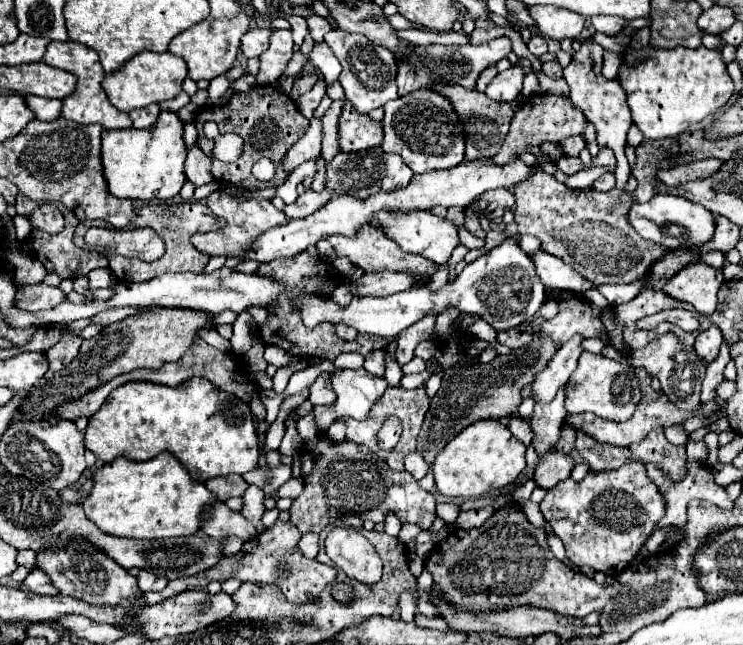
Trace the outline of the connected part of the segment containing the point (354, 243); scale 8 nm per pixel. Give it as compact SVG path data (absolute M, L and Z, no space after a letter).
M364 226L358 234L358 238L342 238L342 236L330 236L328 238L336 250L338 256L342 258L348 258L354 266L362 268L364 272L384 272L384 270L390 270L390 272L410 272L410 274L418 274L418 276L432 276L440 266L426 260L426 258L420 258L416 254L410 254L410 252L404 252L400 250L400 246L386 236L386 232L378 226Z

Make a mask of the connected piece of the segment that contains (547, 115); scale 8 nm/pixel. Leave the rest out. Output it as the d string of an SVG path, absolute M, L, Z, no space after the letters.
M536 94L530 96L528 102L522 104L522 108L514 114L508 136L504 140L504 146L500 148L500 152L496 156L490 158L492 164L498 162L498 166L508 164L510 160L518 158L522 152L530 150L530 148L540 148L544 142L562 142L564 138L576 136L576 134L584 134L584 128L588 126L584 114L572 106L572 102L564 96L552 96L552 94Z

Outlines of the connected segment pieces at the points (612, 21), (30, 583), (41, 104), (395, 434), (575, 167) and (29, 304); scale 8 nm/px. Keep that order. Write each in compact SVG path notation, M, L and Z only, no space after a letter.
M592 16L592 26L602 32L602 34L608 34L608 36L614 36L618 34L624 26L626 26L626 20L618 16Z
M34 568L30 570L30 574L26 576L24 580L24 586L34 592L34 594L48 594L48 596L56 596L58 590L54 588L54 584L50 582L50 578L40 570L40 568Z
M22 94L22 98L40 122L54 122L62 116L62 100L48 100L32 94Z
M388 418L386 426L380 432L380 448L384 448L384 450L394 448L398 438L400 438L400 422L398 422L398 418Z
M562 154L560 156L560 160L556 162L556 166L558 166L558 170L562 170L564 174L576 174L580 168L582 168L582 162L578 160L578 158L572 158L572 156L566 156L566 154Z
M46 284L18 286L16 290L16 304L28 312L50 310L50 308L56 308L64 300L68 300L68 296L60 288L52 288Z

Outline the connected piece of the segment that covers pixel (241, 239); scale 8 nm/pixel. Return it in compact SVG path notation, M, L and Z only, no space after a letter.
M214 192L208 196L208 208L216 214L226 218L226 226L222 230L216 232L206 232L206 234L194 234L192 236L192 244L200 250L206 252L210 256L222 254L222 256L242 256L246 250L250 250L250 246L254 244L254 240L264 234L266 230L274 228L274 226L284 226L288 222L288 216L280 210L274 208L274 204L266 198L254 198L254 200L238 200L232 194L226 192Z

